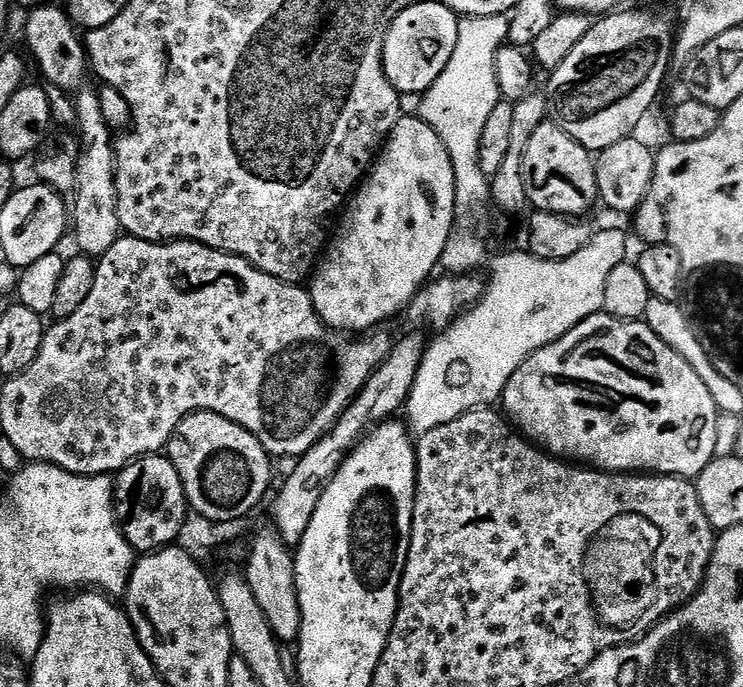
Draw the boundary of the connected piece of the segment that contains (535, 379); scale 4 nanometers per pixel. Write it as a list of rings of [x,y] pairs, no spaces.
[[[597,314],[578,322],[565,336],[559,336],[551,344],[525,360],[524,365],[510,378],[502,397],[503,411],[509,421],[533,442],[539,442],[549,453],[560,458],[571,458],[576,462],[587,462],[600,470],[611,470],[619,474],[659,474],[683,478],[695,478],[716,456],[716,421],[718,409],[710,390],[703,384],[691,365],[687,363],[667,342],[663,341],[648,325],[640,320],[619,320],[617,316]]]

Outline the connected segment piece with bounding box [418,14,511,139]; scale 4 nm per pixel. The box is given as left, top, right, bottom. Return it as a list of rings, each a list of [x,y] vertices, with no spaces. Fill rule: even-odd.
[[[506,14],[473,16],[459,19],[458,43],[445,70],[423,95],[419,115],[441,139],[444,132],[464,132],[472,124],[480,124],[481,130],[502,97],[494,73],[494,54],[508,40],[511,21]],[[440,120],[440,124],[436,124]]]

